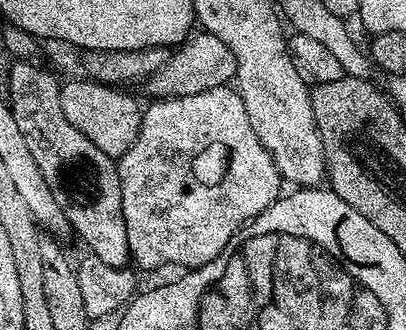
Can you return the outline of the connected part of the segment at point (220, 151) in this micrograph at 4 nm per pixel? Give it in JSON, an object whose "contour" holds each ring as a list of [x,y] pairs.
{"contour":[[[221,85],[212,91],[200,91],[200,95],[163,97],[149,103],[142,115],[136,143],[116,161],[130,255],[139,270],[158,269],[161,265],[197,269],[216,259],[227,243],[278,200],[284,189],[282,174],[264,143],[256,139],[237,88]]]}

